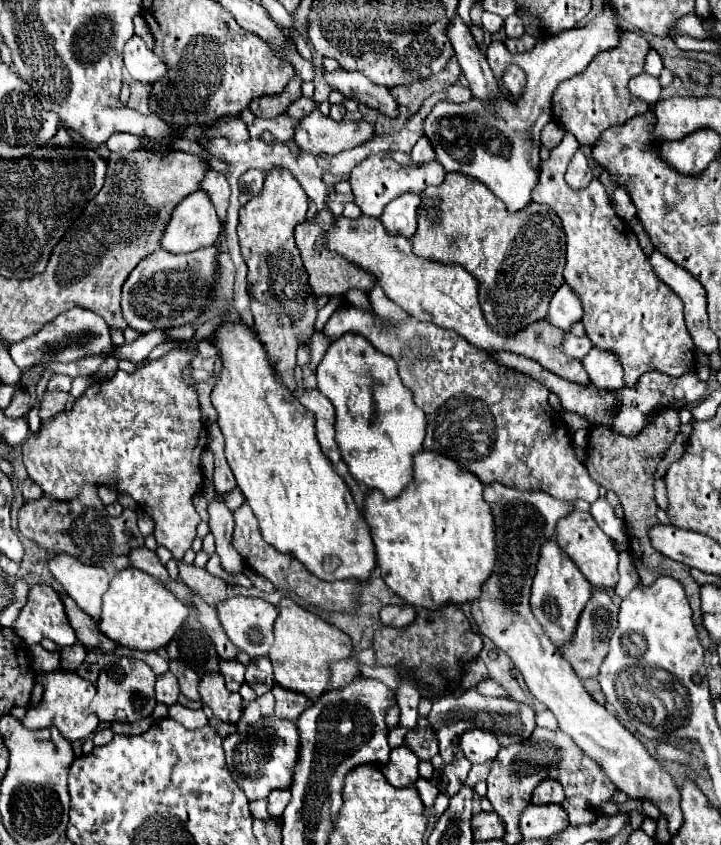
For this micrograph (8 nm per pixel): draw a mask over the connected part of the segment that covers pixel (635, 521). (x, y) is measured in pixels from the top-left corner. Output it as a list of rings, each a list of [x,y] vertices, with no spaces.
[[[672,408],[660,410],[656,414],[654,422],[648,424],[636,438],[626,438],[622,434],[616,434],[606,426],[592,426],[584,464],[590,472],[590,476],[600,486],[604,486],[606,490],[612,490],[620,498],[620,504],[624,508],[624,520],[626,520],[630,550],[632,550],[636,570],[640,574],[640,582],[644,586],[648,586],[650,582],[654,582],[658,576],[664,576],[664,574],[676,578],[686,590],[686,596],[688,596],[688,600],[692,604],[692,610],[694,610],[696,624],[702,624],[700,586],[690,576],[690,568],[680,564],[680,562],[672,562],[670,558],[664,558],[664,554],[660,554],[648,542],[648,530],[652,526],[660,524],[658,518],[656,518],[658,504],[654,500],[654,472],[658,468],[658,462],[666,456],[670,444],[674,442],[676,434],[678,434],[678,428],[680,428],[680,418],[678,418],[678,412],[672,410]]]

